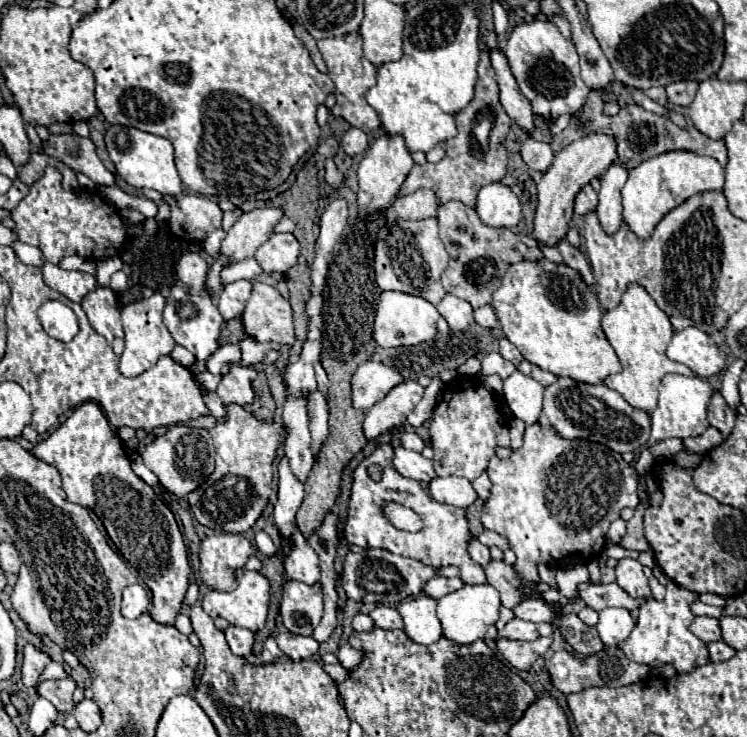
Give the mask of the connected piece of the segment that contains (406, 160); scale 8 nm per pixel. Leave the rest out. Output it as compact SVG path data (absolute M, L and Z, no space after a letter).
M382 134L364 154L358 168L358 208L366 212L378 212L390 206L398 196L402 182L406 180L414 160L404 144L404 136L388 136Z

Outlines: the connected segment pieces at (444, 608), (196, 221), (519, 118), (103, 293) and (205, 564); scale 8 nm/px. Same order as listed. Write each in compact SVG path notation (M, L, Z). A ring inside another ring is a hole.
M464 584L460 590L438 600L438 620L448 640L456 644L472 644L474 640L484 638L486 630L496 624L500 608L500 592L496 592L496 588L490 584Z
M180 194L164 200L170 204L170 230L180 238L202 242L222 226L222 210L208 196Z
M488 32L484 36L486 44L488 44L488 50L490 50L490 56L492 56L492 66L496 70L496 80L498 80L498 86L500 86L500 102L506 110L506 114L526 132L530 134L536 126L534 126L534 118L532 118L532 110L530 110L530 104L528 100L522 96L518 84L516 84L516 78L512 76L510 72L510 66L506 62L506 56L502 52L496 50L496 38L494 38L494 32Z
M98 286L96 290L88 292L82 300L82 310L88 316L90 326L108 342L124 336L120 322L120 306L116 294L110 288Z
M214 534L200 540L200 580L208 590L232 592L234 572L252 556L252 544L242 534Z

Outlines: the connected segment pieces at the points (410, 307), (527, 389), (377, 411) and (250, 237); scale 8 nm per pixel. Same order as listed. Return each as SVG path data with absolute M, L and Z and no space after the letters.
M382 292L380 304L376 310L374 322L374 340L380 348L398 348L398 346L416 346L428 342L436 336L438 310L424 298L404 294L404 292Z
M516 370L504 380L502 394L510 412L516 418L524 420L526 424L538 422L542 412L542 394L544 394L544 386L540 382Z
M414 380L402 382L392 388L384 400L380 400L368 410L364 420L364 436L372 440L394 426L402 426L406 422L406 416L422 400L422 394L424 388Z
M256 208L250 212L242 212L236 224L226 232L222 242L222 254L210 264L208 272L208 292L212 298L220 294L224 284L220 282L220 270L228 262L238 262L250 258L260 244L268 240L274 226L282 220L284 212L280 208Z

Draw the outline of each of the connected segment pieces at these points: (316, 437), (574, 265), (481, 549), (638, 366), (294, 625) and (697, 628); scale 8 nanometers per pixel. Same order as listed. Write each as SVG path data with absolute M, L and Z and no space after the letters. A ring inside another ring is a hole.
M314 390L308 396L306 410L308 410L308 428L310 428L310 436L312 436L312 440L310 440L312 454L316 458L328 436L328 404L320 390Z
M560 240L560 242L558 242L558 250L560 250L560 254L564 256L564 264L570 266L572 270L576 270L576 272L580 274L580 278L582 278L588 286L594 286L594 284L596 284L596 280L594 280L594 276L592 276L592 270L590 270L590 264L588 264L588 260L580 254L578 248L574 248L572 244L568 244L568 240Z
M472 540L470 542L470 556L472 556L472 560L474 562L478 562L480 566L486 566L492 558L490 558L490 550L488 550L488 546L484 546L484 544L480 544L478 540Z
M636 282L628 284L626 292L622 294L620 304L614 310L608 310L602 318L602 330L616 350L616 356L622 362L622 372L616 376L608 376L604 384L624 396L624 400L634 406L642 408L646 412L652 412L656 408L658 400L658 384L668 372L678 372L684 376L690 376L692 370L680 362L674 362L666 356L666 346L672 340L674 328L668 320L668 316L656 306L656 302L650 298L650 294Z
M286 580L280 614L284 626L292 634L310 636L322 618L322 588L320 582L308 586L304 582Z
M698 616L694 618L690 630L702 640L702 642L716 642L722 638L722 630L720 630L720 622L718 618L710 618L710 616Z

